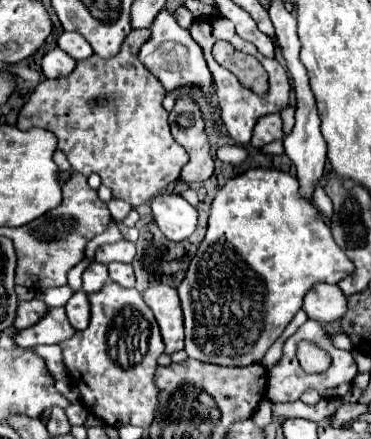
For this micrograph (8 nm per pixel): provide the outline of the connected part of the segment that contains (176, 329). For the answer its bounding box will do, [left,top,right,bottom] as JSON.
[143,284,183,356]

